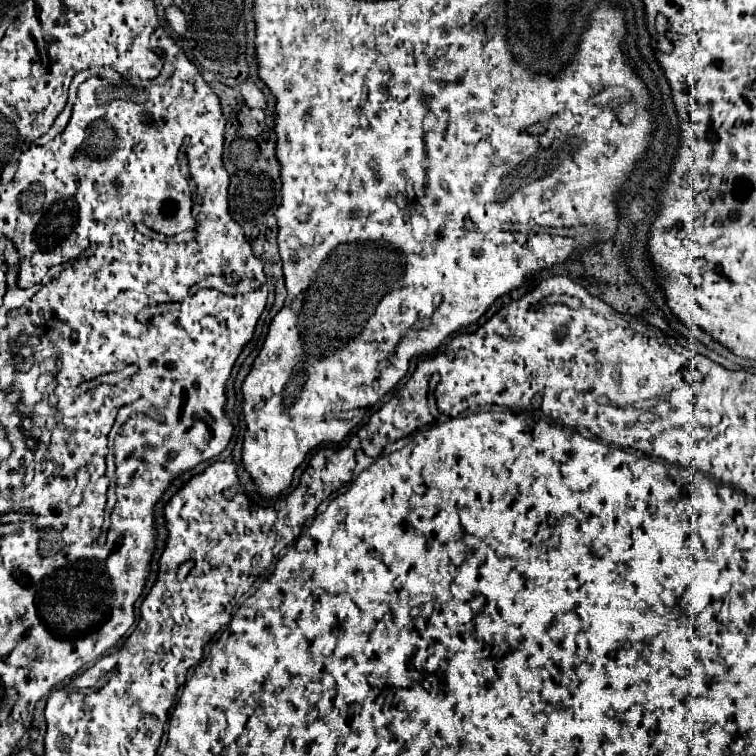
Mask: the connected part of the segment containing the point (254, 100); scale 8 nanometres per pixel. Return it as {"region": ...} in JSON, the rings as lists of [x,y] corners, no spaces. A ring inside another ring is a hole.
{"region":[[[243,81],[239,85],[239,93],[249,107],[261,107],[261,109],[265,107],[265,95],[251,81]]]}

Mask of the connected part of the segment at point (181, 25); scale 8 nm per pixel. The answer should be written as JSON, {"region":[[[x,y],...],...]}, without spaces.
{"region":[[[171,5],[171,7],[165,9],[165,21],[167,21],[167,25],[171,27],[171,31],[173,31],[177,37],[185,35],[185,31],[187,31],[187,21],[185,21],[183,13],[181,13],[175,5]]]}

